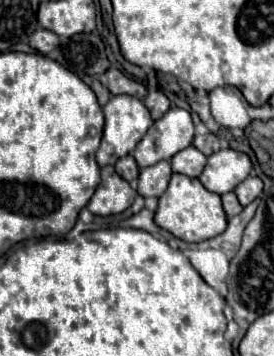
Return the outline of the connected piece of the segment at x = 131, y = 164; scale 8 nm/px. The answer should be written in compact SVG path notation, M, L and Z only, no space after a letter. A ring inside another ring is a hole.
M125 155L121 157L117 163L115 163L115 171L125 179L125 181L133 181L139 177L139 167L135 163L135 159L131 155Z

